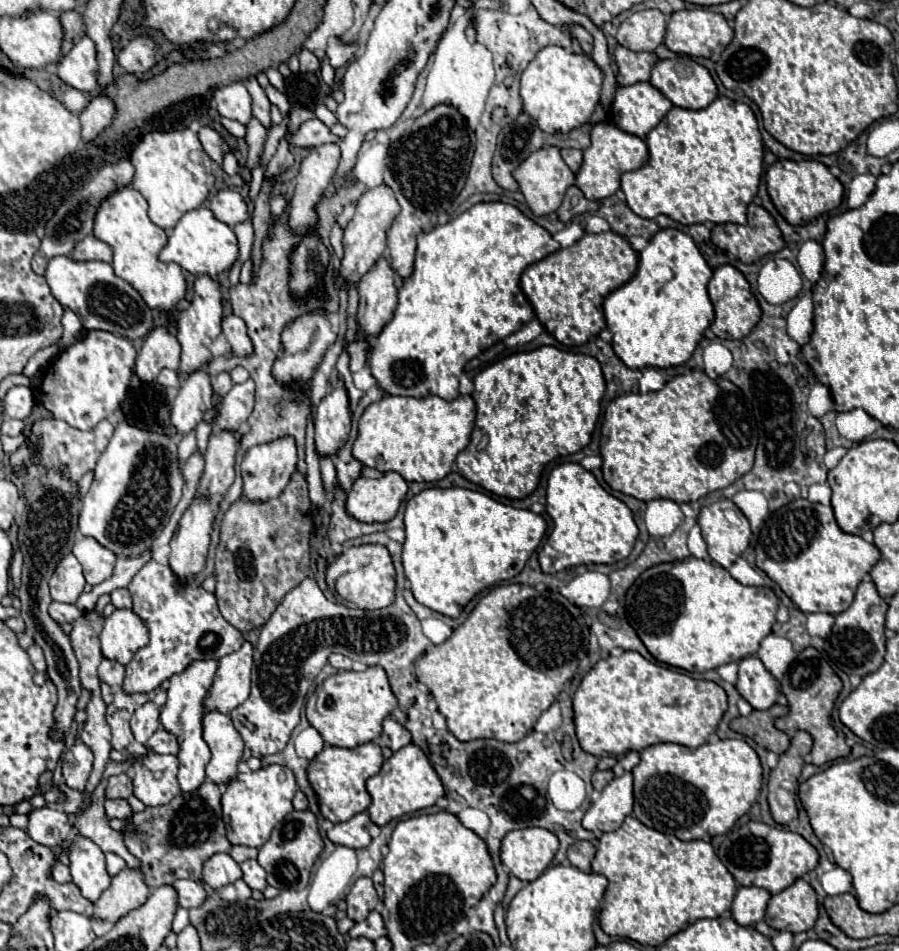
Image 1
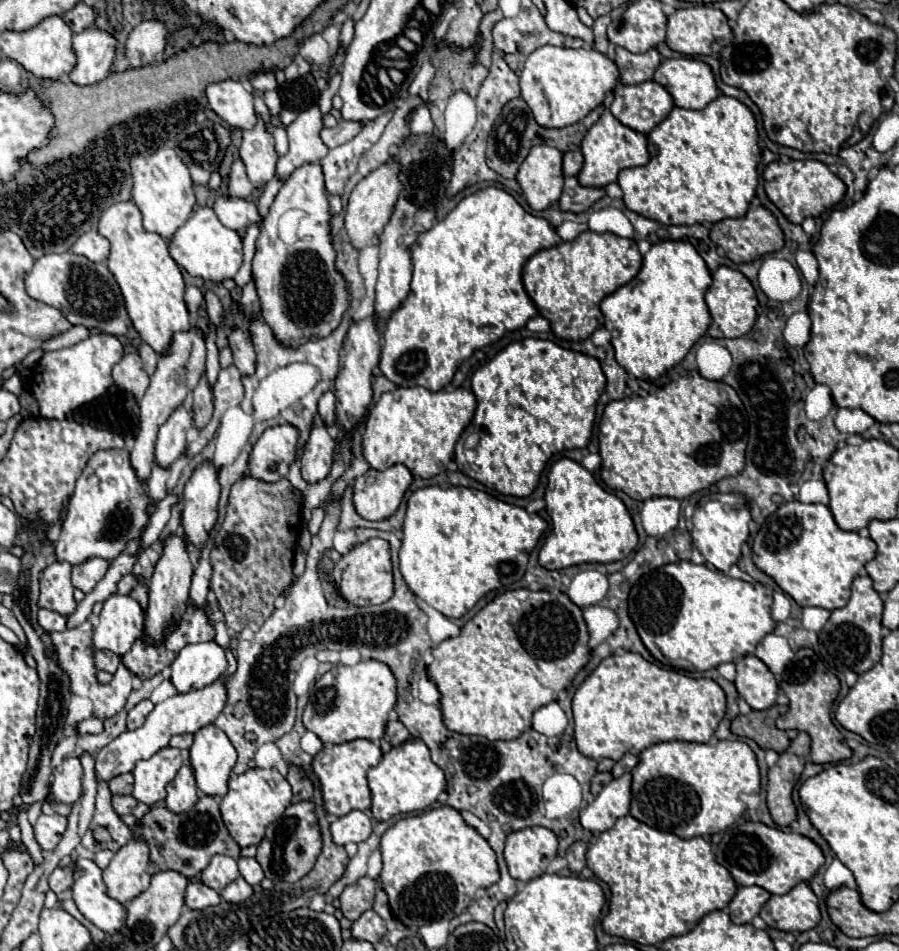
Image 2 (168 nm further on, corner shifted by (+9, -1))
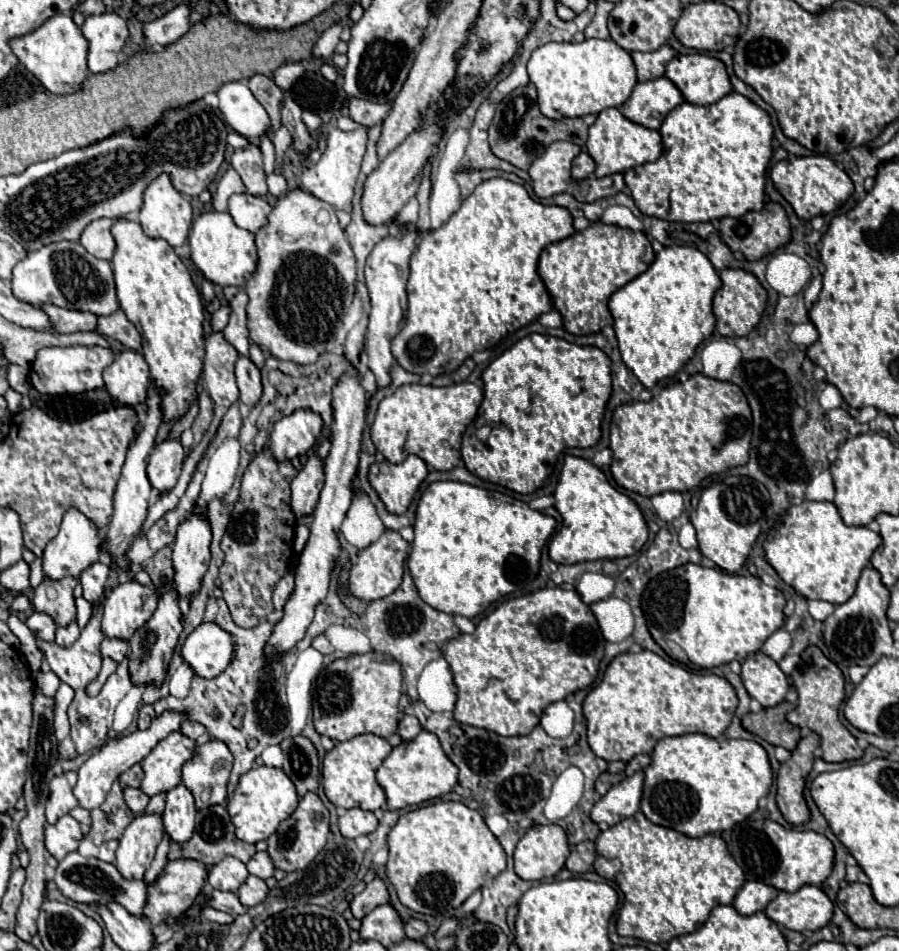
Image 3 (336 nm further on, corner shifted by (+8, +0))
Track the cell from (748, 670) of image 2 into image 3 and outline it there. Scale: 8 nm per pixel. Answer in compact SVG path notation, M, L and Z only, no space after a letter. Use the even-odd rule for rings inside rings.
M762 651L746 657L742 663L742 681L746 691L762 703L762 707L774 707L784 701L790 683L778 663Z

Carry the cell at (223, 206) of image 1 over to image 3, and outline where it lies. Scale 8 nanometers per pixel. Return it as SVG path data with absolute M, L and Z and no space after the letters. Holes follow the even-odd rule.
M248 193L232 195L228 201L228 213L232 215L234 223L252 233L256 233L260 227L266 225L270 211L272 211L272 207L268 205L266 199L254 197Z

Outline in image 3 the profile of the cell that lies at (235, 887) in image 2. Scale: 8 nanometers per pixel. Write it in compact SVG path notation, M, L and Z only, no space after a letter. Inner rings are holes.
M250 875L246 879L246 883L238 889L238 897L246 907L254 907L258 903L262 903L262 899L266 899L268 895L268 885L264 879L258 879L254 875Z

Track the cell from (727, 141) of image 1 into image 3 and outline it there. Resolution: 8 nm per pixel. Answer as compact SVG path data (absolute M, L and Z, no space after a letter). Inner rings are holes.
M732 91L712 105L692 105L684 101L668 113L660 133L664 143L660 159L654 163L638 165L624 173L634 203L644 215L666 221L696 223L722 217L738 217L746 211L760 211L764 207L766 167L772 159L774 127L770 123L770 115L748 97Z

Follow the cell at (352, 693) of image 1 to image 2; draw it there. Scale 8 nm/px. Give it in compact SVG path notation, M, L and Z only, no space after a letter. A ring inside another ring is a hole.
M363 660L355 666L337 664L315 682L303 712L303 724L325 744L343 744L357 738L377 742L385 734L387 714L395 700L395 678L387 664L377 660Z

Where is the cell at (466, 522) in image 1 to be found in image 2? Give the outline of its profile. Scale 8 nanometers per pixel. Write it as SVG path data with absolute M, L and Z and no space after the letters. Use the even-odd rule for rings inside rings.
M427 486L407 500L399 570L409 590L447 618L461 618L479 598L523 578L529 552L547 522L519 506L463 486Z

